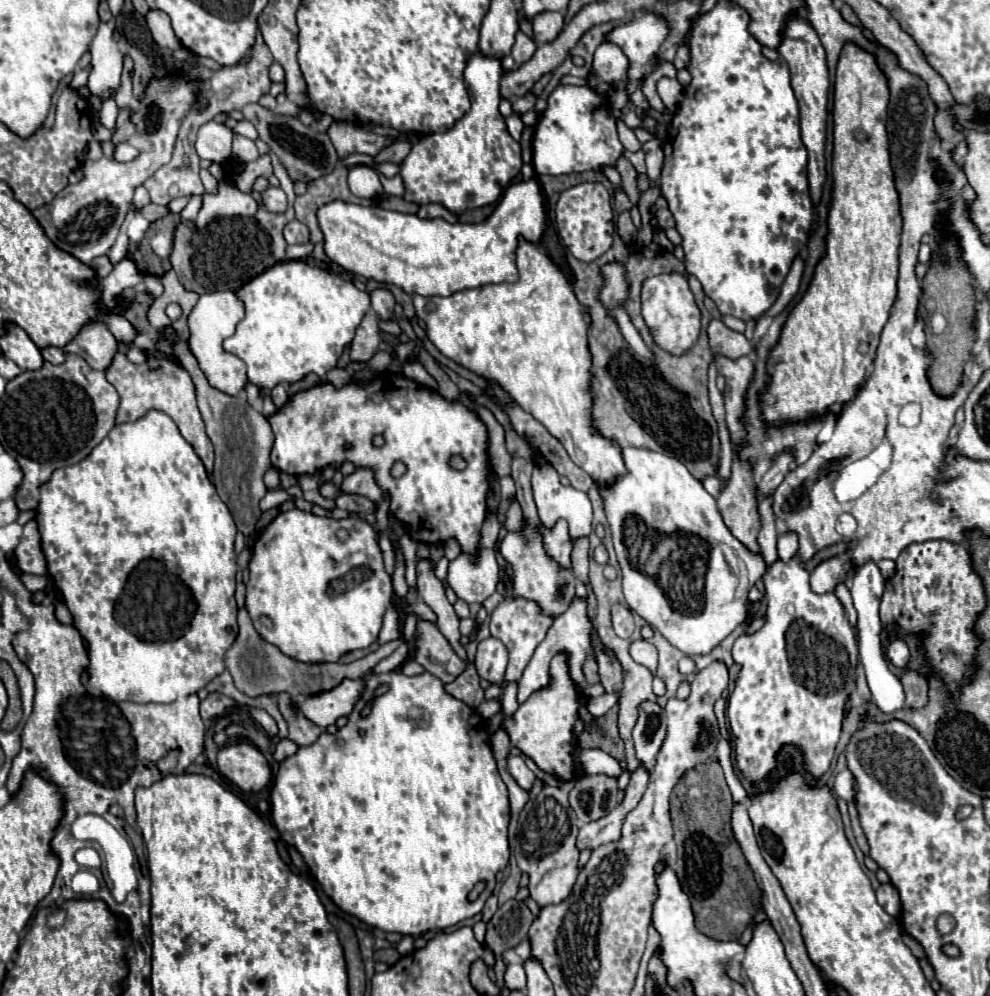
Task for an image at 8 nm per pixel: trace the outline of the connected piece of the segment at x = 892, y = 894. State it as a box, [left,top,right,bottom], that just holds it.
[876,884,900,916]

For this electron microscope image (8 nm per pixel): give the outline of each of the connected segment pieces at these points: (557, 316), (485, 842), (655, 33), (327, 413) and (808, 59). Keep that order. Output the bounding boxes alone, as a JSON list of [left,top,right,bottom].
[[414,238,628,486],[270,670,510,934],[608,10,668,110],[268,372,492,556],[778,16,828,206]]

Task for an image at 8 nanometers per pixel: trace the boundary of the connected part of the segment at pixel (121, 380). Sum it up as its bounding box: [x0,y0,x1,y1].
[106,354,214,476]

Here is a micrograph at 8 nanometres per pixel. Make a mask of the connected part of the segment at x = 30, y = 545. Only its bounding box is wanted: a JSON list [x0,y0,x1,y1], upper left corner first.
[14,518,48,576]

